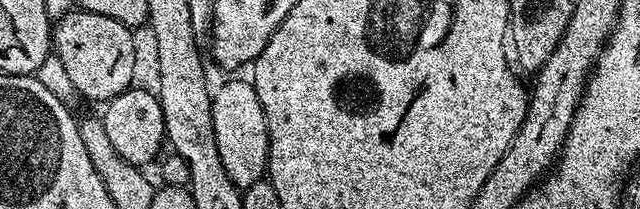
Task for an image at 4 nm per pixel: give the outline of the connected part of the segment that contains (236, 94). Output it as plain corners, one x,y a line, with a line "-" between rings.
249,78
230,79
227,83
215,86
210,101
212,125
216,133
216,149
220,149
220,161
224,161
224,173
232,177
232,181
240,189
256,185
267,174
270,161
270,146
268,145
268,129
264,109
260,105
260,97
256,97
256,89

